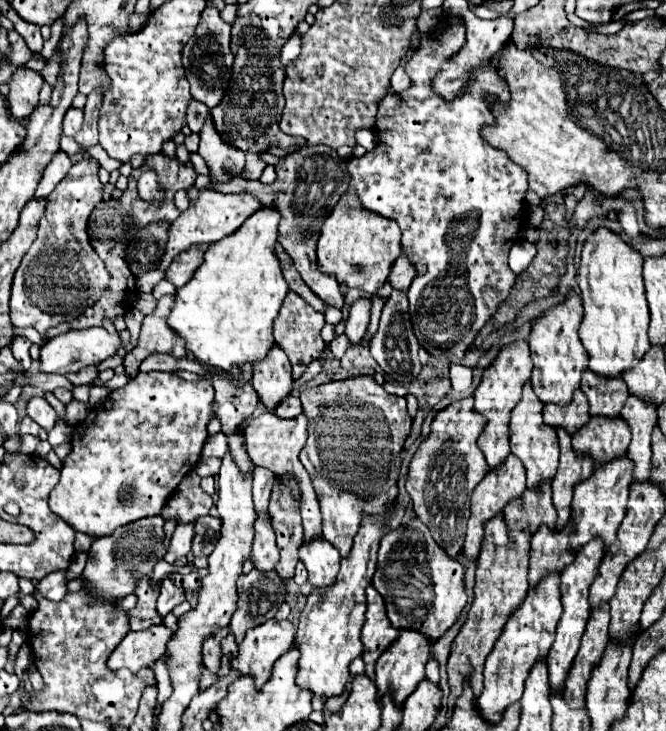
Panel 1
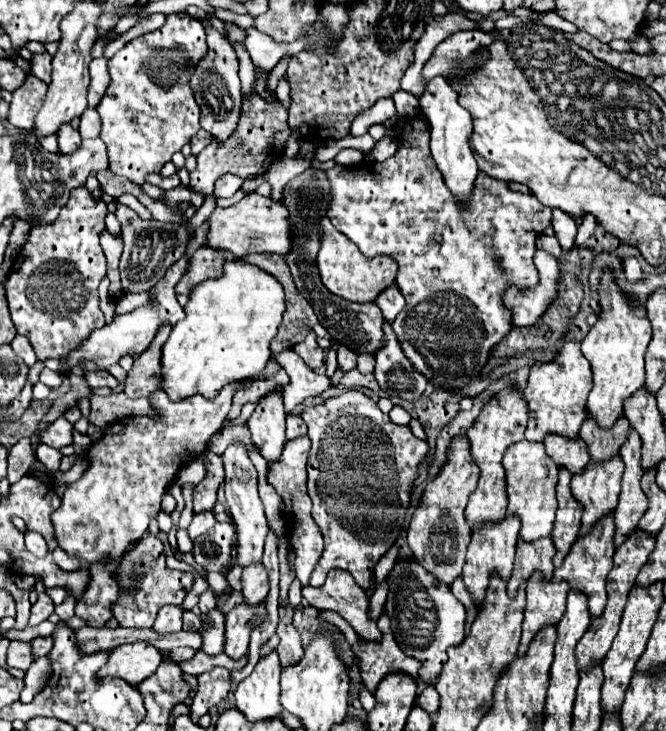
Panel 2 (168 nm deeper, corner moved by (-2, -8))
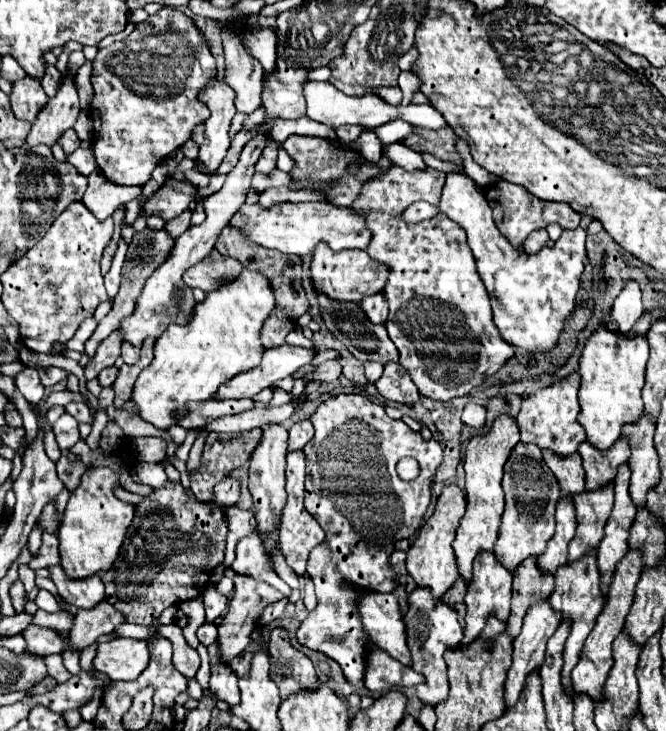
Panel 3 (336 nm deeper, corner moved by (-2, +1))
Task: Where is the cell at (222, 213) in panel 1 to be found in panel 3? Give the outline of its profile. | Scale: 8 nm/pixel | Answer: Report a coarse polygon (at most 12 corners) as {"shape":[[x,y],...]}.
{"shape":[[329,202],[253,204],[233,216],[259,246],[367,250],[365,214]]}

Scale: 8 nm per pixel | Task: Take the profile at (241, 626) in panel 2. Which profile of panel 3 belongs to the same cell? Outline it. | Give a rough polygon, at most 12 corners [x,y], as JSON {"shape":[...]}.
{"shape":[[209,646],[211,694],[231,708],[239,704],[237,676]]}

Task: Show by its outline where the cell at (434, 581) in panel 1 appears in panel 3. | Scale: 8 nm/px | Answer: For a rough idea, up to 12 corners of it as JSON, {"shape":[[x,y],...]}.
{"shape":[[427,588],[405,614],[415,688],[425,706],[447,700],[443,654],[463,638],[457,612]]}

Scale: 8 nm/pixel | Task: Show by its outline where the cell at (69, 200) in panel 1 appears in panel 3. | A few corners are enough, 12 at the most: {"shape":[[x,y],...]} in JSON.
{"shape":[[73,202],[3,274],[23,344],[53,354],[109,296],[113,220]]}

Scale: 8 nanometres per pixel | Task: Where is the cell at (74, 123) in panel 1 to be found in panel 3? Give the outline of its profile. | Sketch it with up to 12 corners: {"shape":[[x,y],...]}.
{"shape":[[75,130],[61,136],[59,146],[65,154],[73,154],[79,146]]}

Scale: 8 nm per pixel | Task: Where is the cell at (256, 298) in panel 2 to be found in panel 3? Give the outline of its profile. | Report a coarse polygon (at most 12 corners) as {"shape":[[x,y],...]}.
{"shape":[[243,270],[155,342],[131,400],[167,430],[255,368],[275,306]]}

